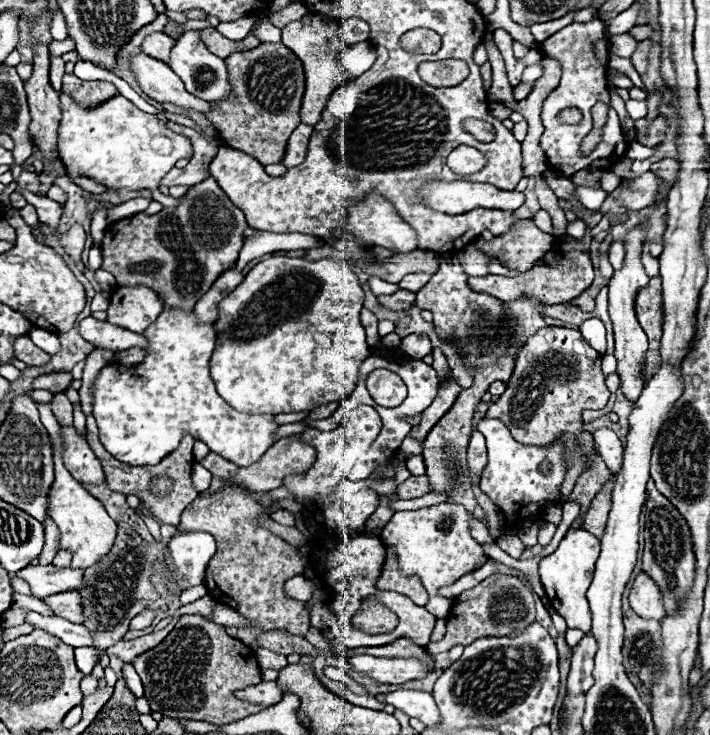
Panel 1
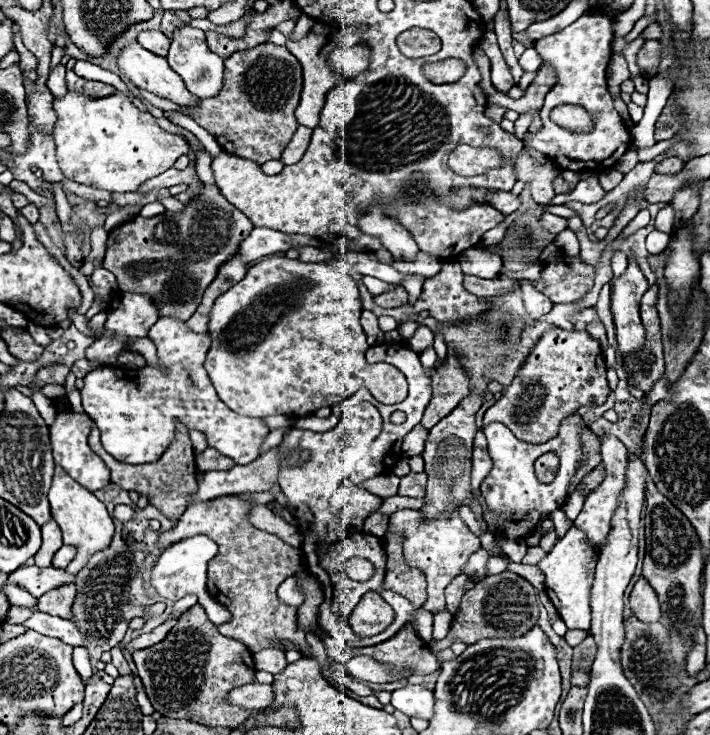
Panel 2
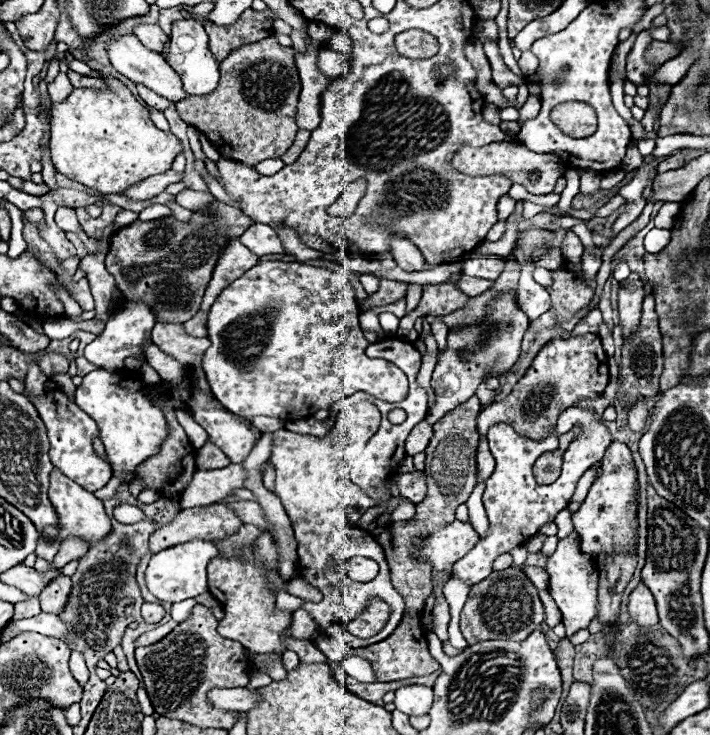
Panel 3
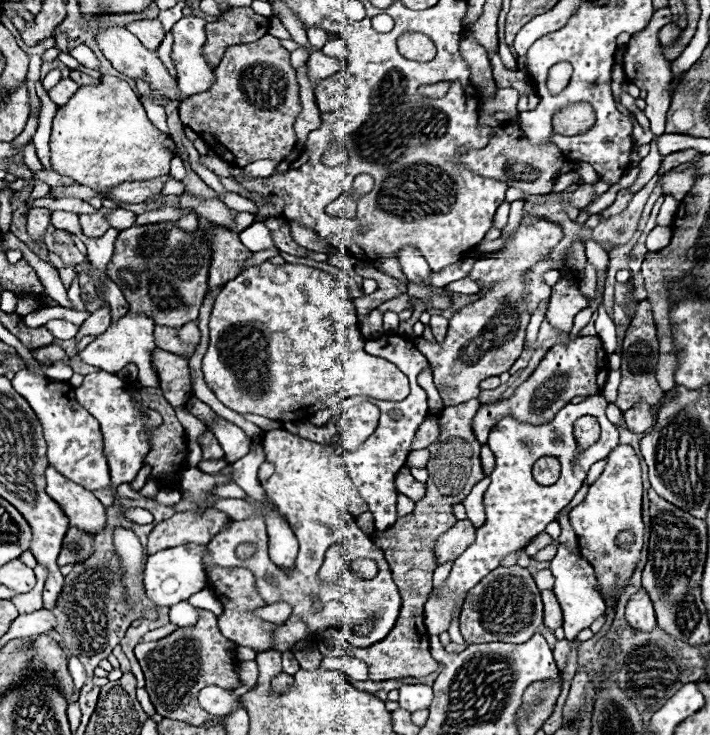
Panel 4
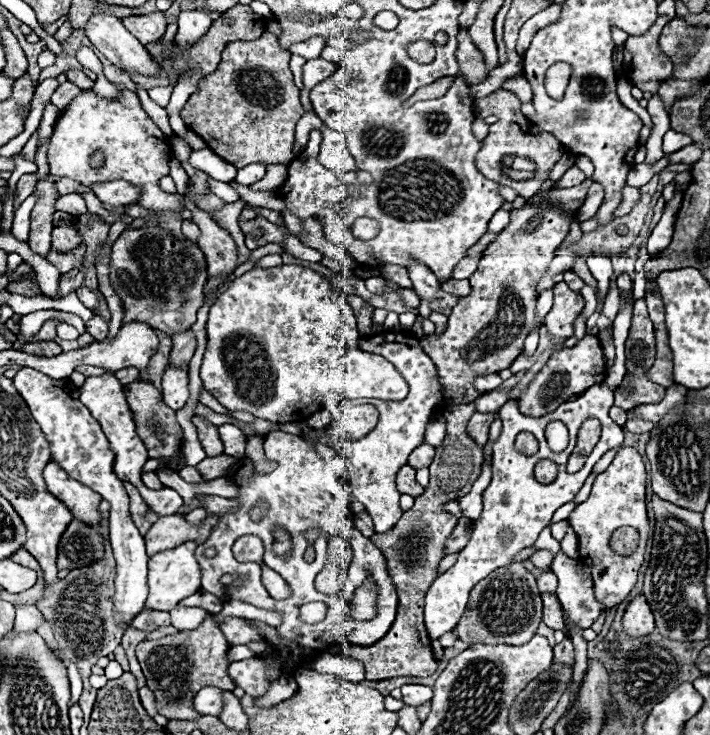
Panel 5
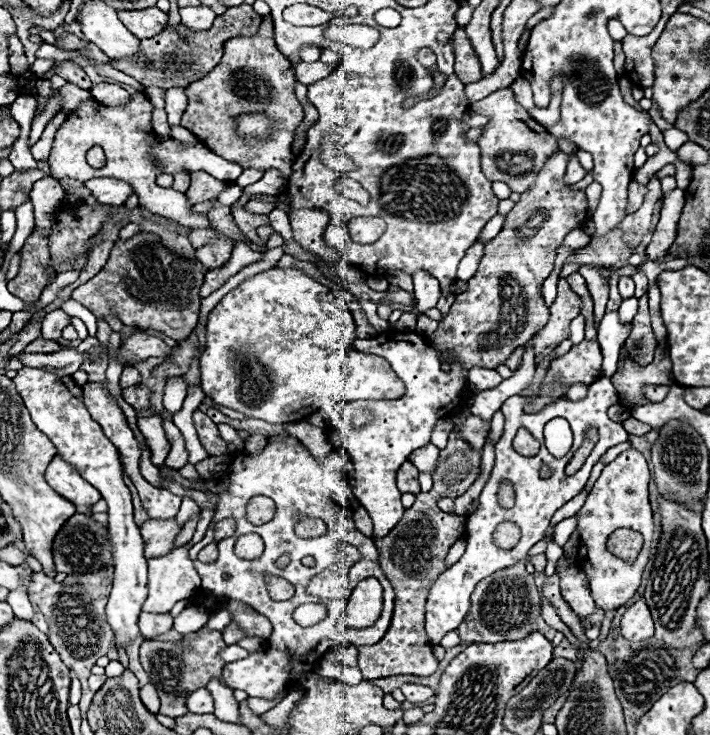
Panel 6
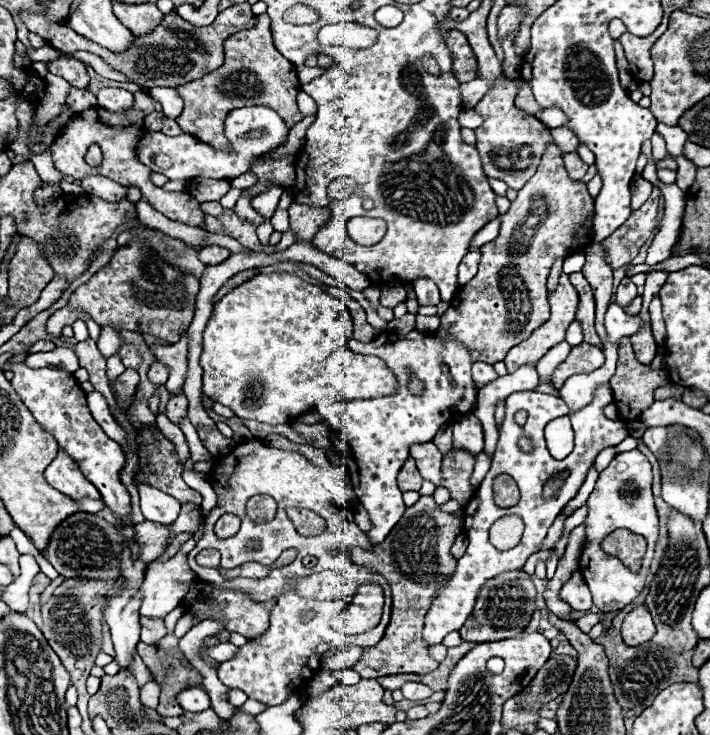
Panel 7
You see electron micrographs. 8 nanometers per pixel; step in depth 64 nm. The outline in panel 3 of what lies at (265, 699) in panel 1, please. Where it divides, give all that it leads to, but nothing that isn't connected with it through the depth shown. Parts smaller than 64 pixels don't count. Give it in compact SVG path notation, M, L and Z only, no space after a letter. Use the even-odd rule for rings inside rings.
M216 688L208 694L210 702L218 710L232 710L232 712L248 712L250 706L258 706L258 690L250 688Z

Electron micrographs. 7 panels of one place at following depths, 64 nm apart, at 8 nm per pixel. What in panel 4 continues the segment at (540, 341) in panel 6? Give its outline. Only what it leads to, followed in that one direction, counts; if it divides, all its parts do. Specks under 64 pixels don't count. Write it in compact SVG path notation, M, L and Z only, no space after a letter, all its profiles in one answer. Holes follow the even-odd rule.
M560 284L560 290L552 290L548 322L560 332L570 332L574 316L588 306L588 298L574 284Z

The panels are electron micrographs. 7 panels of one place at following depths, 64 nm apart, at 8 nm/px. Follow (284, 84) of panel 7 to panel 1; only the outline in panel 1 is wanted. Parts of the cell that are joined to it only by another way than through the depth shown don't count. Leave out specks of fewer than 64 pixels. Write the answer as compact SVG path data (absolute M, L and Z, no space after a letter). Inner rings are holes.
M282 42L260 44L246 52L234 52L226 58L230 72L232 98L212 102L218 110L208 112L208 120L216 126L224 146L254 156L262 166L282 162L288 138L300 124L300 108L304 98L304 68L298 56Z

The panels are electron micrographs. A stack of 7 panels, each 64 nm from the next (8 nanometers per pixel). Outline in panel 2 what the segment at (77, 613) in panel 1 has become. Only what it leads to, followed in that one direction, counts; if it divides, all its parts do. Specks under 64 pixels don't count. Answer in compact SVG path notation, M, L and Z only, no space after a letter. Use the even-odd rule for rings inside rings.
M68 584L68 586L60 586L60 588L40 596L38 598L38 606L40 606L42 612L58 614L60 618L70 618L70 610L72 610L74 598L76 598L74 584Z

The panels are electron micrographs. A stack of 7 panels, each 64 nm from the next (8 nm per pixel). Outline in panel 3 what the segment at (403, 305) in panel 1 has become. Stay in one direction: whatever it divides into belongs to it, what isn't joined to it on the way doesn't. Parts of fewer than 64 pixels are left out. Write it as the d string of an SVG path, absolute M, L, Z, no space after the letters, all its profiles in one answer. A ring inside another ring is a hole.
M379 278L380 290L370 294L366 304L362 306L362 310L372 308L372 306L388 306L388 304L394 304L398 300L402 300L406 296L406 284L404 282L388 282L386 279Z

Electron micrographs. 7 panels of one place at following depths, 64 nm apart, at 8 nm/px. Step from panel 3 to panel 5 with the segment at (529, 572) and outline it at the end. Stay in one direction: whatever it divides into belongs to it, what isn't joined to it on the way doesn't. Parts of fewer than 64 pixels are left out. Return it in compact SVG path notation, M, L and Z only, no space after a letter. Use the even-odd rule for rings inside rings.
M545 571L536 579L539 592L552 592L552 594L556 592L556 578L554 574L546 574Z

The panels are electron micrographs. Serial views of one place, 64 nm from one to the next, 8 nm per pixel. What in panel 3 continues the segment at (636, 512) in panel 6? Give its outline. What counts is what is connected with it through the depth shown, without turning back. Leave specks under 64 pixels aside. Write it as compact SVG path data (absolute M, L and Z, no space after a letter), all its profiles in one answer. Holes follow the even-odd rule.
M612 442L606 448L606 454L602 458L602 476L598 482L590 486L590 492L580 506L580 510L572 516L574 530L580 534L582 540L582 552L592 554L596 564L604 562L604 554L610 554L614 546L630 546L636 548L638 544L638 520L636 520L636 506L634 506L634 494L638 492L636 482L636 466L632 460L632 454L626 444Z

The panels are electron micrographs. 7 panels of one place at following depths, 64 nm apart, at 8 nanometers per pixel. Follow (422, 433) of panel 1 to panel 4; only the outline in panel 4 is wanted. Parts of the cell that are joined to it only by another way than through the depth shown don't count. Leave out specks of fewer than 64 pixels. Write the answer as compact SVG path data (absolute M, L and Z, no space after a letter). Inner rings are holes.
M524 216L506 250L492 252L486 258L474 262L468 276L476 280L486 294L478 302L462 308L450 320L446 340L442 344L430 344L424 338L416 338L418 350L432 364L434 384L442 396L444 408L468 402L470 398L478 398L478 382L482 382L482 378L500 376L502 372L508 372L518 360L524 348L526 326L530 322L530 314L526 312L524 304L526 288L522 282L522 272L536 262L548 260L548 254L560 242L560 238L562 230L552 222L540 220L536 216Z

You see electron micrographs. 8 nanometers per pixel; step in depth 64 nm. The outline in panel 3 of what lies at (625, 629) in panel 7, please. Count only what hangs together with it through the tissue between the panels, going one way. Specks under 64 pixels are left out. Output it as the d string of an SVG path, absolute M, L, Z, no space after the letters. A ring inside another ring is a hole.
M640 582L634 588L634 592L630 594L628 610L630 610L632 622L636 622L640 626L654 626L654 624L658 624L656 602L654 602L654 596L650 594L650 590L648 590L648 586L644 582Z

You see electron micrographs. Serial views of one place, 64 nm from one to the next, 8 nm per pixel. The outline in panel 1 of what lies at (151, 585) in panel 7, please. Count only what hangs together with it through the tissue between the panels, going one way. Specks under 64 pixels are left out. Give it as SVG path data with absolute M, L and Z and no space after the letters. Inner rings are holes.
M178 532L168 542L172 562L178 568L180 580L176 582L170 572L170 582L166 584L174 588L178 594L186 588L198 586L204 582L204 572L210 562L210 558L216 552L216 544L212 534L206 532ZM216 603L214 606L212 622L222 626L250 627L250 620L238 614L234 609L224 604Z

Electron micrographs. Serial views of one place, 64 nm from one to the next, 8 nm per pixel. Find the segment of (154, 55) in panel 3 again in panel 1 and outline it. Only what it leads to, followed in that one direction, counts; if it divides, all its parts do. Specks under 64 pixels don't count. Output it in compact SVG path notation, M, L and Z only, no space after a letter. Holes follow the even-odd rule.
M138 54L132 58L132 72L136 80L140 82L142 90L156 102L174 104L186 110L194 112L210 112L212 106L206 100L200 100L184 90L182 80L166 66L164 62L158 62L156 58L150 58L146 54Z

